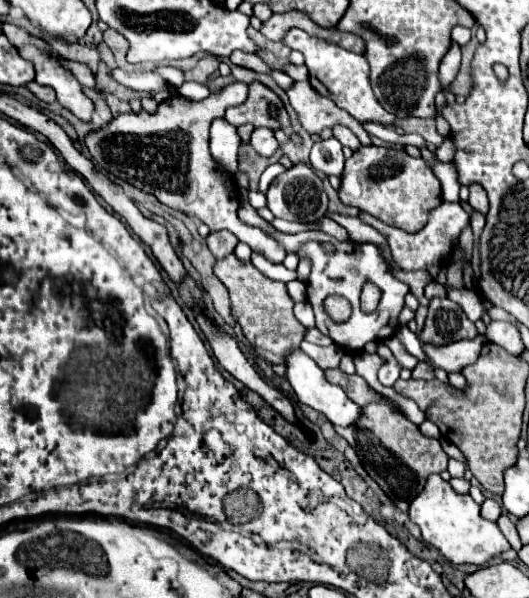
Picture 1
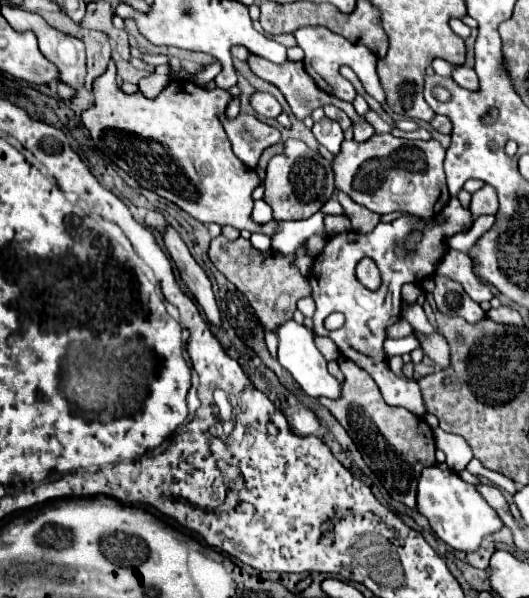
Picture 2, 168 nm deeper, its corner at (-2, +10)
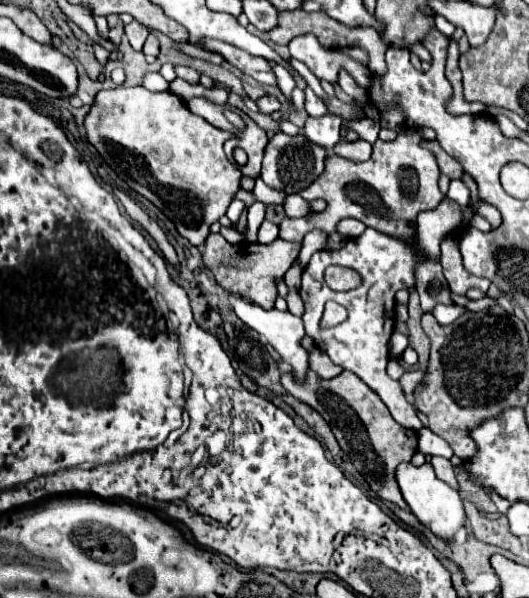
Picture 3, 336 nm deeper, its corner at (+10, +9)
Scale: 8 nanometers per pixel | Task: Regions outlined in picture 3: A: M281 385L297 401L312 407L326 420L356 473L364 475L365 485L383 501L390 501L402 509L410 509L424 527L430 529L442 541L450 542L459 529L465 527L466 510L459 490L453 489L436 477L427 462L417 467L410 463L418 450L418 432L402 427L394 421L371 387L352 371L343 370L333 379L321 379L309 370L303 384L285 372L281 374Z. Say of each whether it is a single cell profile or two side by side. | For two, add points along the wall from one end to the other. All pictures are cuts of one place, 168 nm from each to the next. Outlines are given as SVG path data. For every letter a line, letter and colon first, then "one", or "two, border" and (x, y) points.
A: two, border (409, 462), (402, 462), (396, 468), (394, 475), (402, 498), (409, 508)

